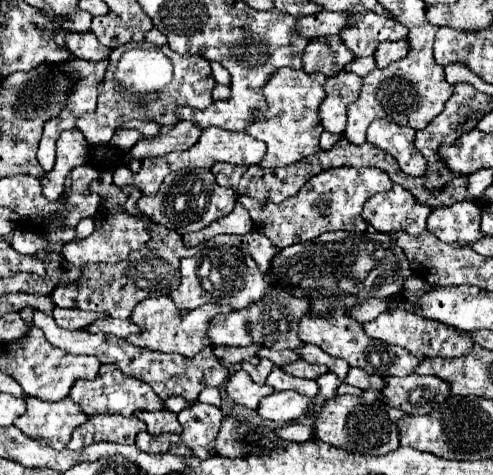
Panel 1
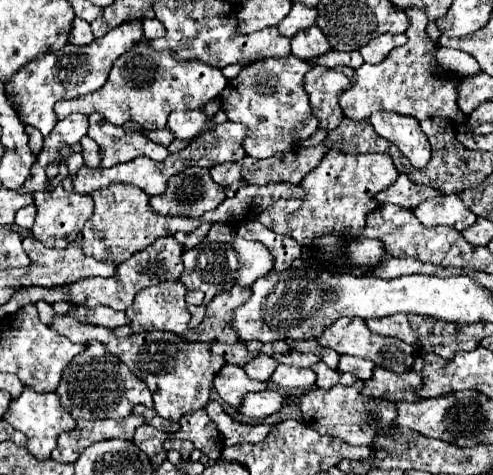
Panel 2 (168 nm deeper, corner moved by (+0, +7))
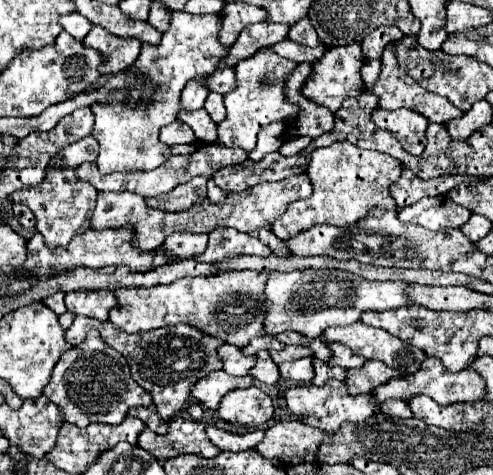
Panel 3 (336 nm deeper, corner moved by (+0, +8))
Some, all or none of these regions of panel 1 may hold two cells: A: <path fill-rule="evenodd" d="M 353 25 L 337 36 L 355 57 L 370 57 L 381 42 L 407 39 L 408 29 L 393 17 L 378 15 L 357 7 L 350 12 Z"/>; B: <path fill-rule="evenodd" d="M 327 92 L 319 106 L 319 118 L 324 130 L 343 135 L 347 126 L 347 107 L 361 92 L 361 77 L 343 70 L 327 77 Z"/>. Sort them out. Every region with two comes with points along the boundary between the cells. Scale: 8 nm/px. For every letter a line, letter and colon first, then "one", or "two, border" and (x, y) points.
A: one
B: one

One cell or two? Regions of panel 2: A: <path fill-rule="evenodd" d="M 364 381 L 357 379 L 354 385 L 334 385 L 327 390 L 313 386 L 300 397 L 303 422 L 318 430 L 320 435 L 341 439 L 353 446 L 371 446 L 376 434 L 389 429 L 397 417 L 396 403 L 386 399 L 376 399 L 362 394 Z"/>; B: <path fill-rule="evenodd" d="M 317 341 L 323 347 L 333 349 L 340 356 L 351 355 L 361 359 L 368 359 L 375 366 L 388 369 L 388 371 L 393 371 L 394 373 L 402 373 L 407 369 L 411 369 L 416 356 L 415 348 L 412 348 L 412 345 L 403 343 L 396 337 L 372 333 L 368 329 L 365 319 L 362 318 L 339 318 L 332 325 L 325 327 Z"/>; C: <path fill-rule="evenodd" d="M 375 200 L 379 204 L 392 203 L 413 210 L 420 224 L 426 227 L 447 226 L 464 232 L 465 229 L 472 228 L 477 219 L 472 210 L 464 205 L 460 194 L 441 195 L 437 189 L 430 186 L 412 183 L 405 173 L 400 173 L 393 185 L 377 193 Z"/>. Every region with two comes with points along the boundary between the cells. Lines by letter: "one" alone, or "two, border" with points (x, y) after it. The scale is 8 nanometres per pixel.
A: one
B: one
C: two, border (439, 194), (429, 197), (412, 209)

